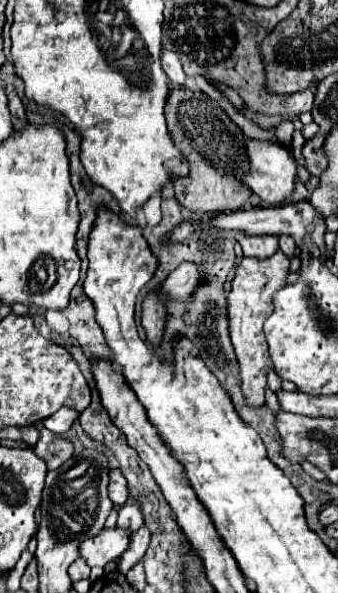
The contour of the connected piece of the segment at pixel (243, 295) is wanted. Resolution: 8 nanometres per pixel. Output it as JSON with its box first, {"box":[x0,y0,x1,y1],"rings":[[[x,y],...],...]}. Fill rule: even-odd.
{"box":[227,250,289,408],"rings":[[[277,250],[267,260],[257,258],[243,258],[235,270],[235,278],[231,282],[231,292],[227,296],[229,308],[229,336],[237,352],[237,360],[241,364],[241,380],[243,380],[243,394],[249,406],[261,408],[265,404],[265,386],[267,386],[267,368],[271,366],[269,350],[263,334],[263,324],[267,316],[273,312],[273,292],[285,286],[289,276],[289,258]]]}

